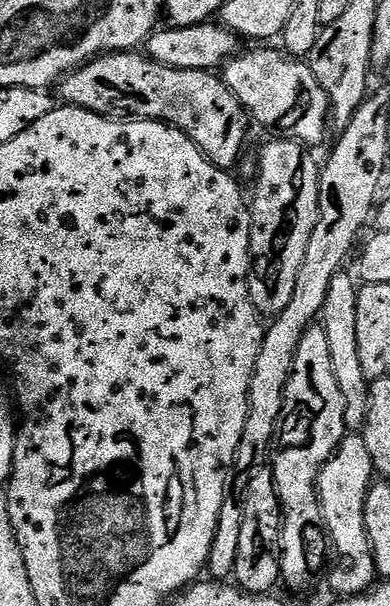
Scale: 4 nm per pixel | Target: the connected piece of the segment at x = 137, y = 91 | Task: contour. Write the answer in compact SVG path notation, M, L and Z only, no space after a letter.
M111 52L91 58L89 62L70 71L61 79L63 103L79 106L97 114L107 116L117 115L117 110L123 110L123 115L136 118L151 118L153 122L166 122L185 134L202 149L204 156L213 166L227 172L233 171L238 157L242 154L242 145L246 142L246 122L248 115L236 100L236 96L228 89L217 73L209 70L185 70L184 68L170 68L159 62L153 62L142 52Z

